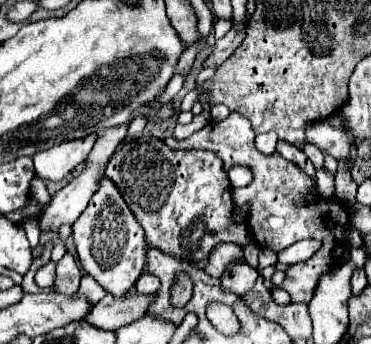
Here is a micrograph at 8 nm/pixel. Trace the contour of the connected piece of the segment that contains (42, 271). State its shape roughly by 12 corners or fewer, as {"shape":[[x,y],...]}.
{"shape":[[54,262],[38,268],[36,284],[42,288],[52,286],[56,276]]}

